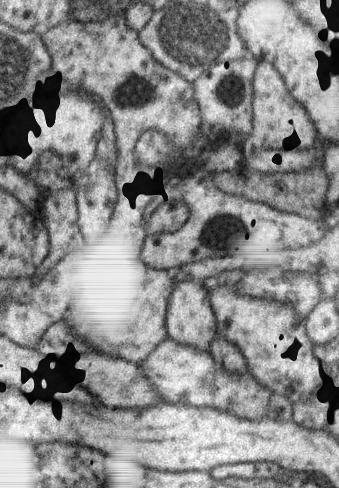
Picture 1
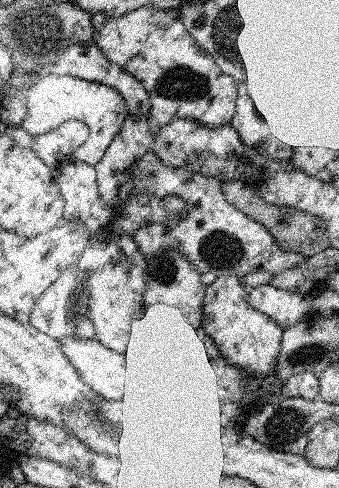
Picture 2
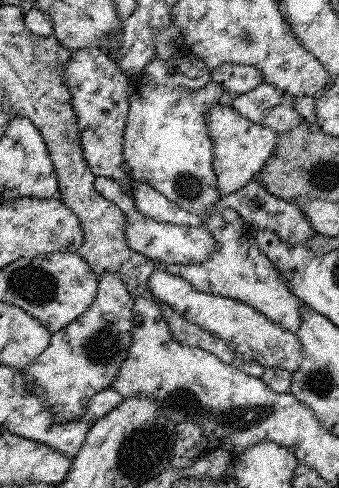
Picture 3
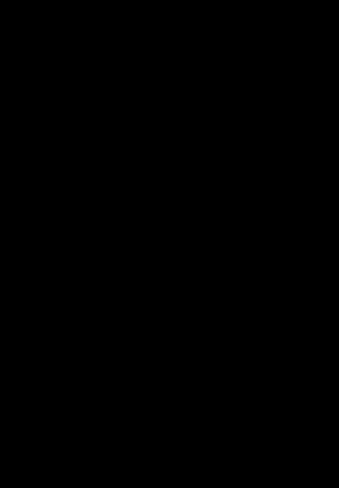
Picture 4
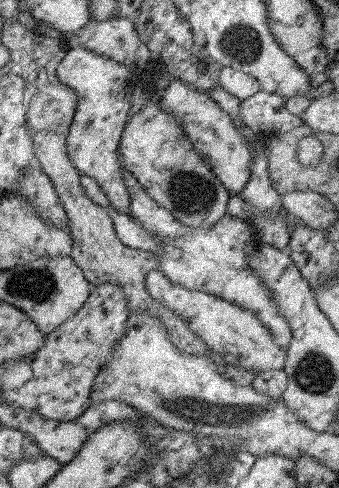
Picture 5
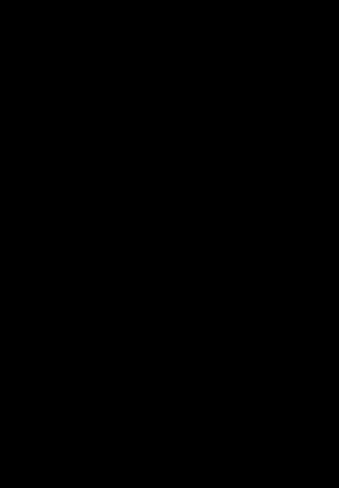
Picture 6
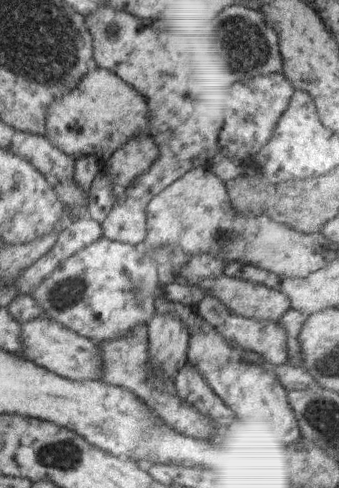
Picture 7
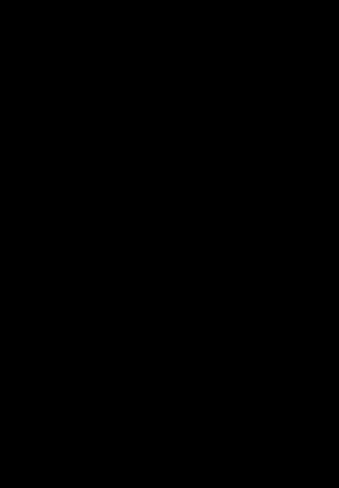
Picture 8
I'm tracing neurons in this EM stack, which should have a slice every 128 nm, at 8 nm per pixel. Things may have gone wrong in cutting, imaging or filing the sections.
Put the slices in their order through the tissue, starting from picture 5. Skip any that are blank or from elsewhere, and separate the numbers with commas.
5, 3, 7, 1, 2

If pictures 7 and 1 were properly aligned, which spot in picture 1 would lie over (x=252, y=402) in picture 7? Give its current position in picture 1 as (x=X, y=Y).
(x=283, y=378)

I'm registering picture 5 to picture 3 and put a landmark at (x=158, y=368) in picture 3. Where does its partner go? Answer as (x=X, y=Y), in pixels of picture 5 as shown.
(x=162, y=366)

